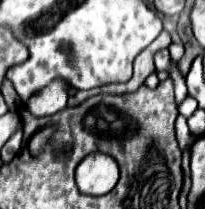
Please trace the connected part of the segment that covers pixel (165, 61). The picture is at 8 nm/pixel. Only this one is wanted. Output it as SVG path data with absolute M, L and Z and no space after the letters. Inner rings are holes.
M159 50L155 54L155 60L153 62L155 62L156 71L163 71L169 74L169 78L175 84L175 98L177 98L177 102L181 102L187 96L187 86L185 86L183 74L179 70L179 64L171 60L169 50Z

